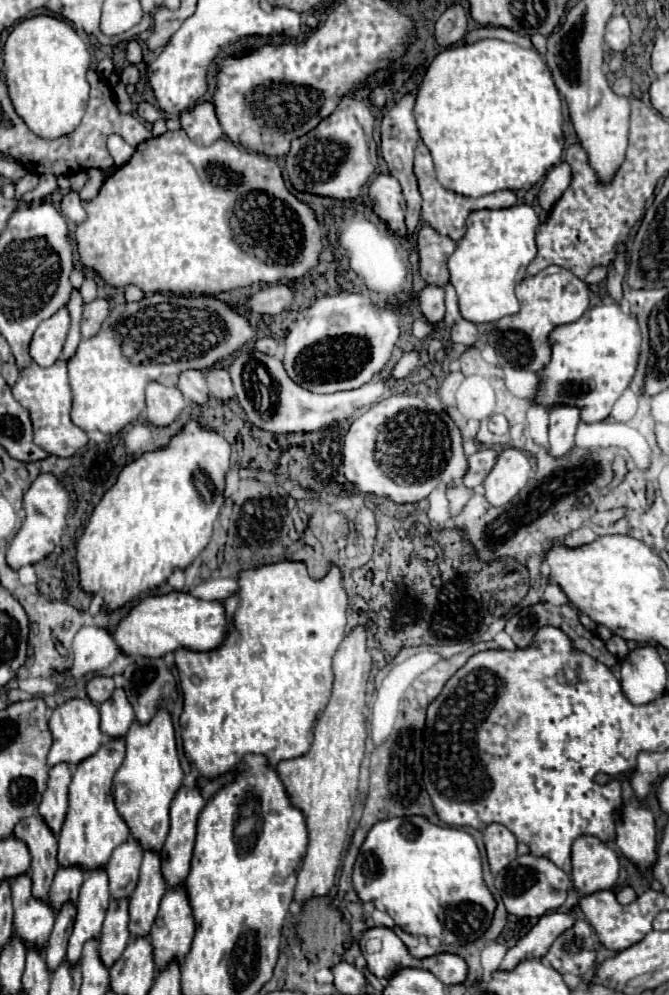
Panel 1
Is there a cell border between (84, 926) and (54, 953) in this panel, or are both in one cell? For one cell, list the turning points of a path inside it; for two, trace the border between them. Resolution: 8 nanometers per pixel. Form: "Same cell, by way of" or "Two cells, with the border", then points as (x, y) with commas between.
Two cells, with the border (66, 959), (69, 938), (71, 937), (74, 921), (77, 915), (76, 902)

